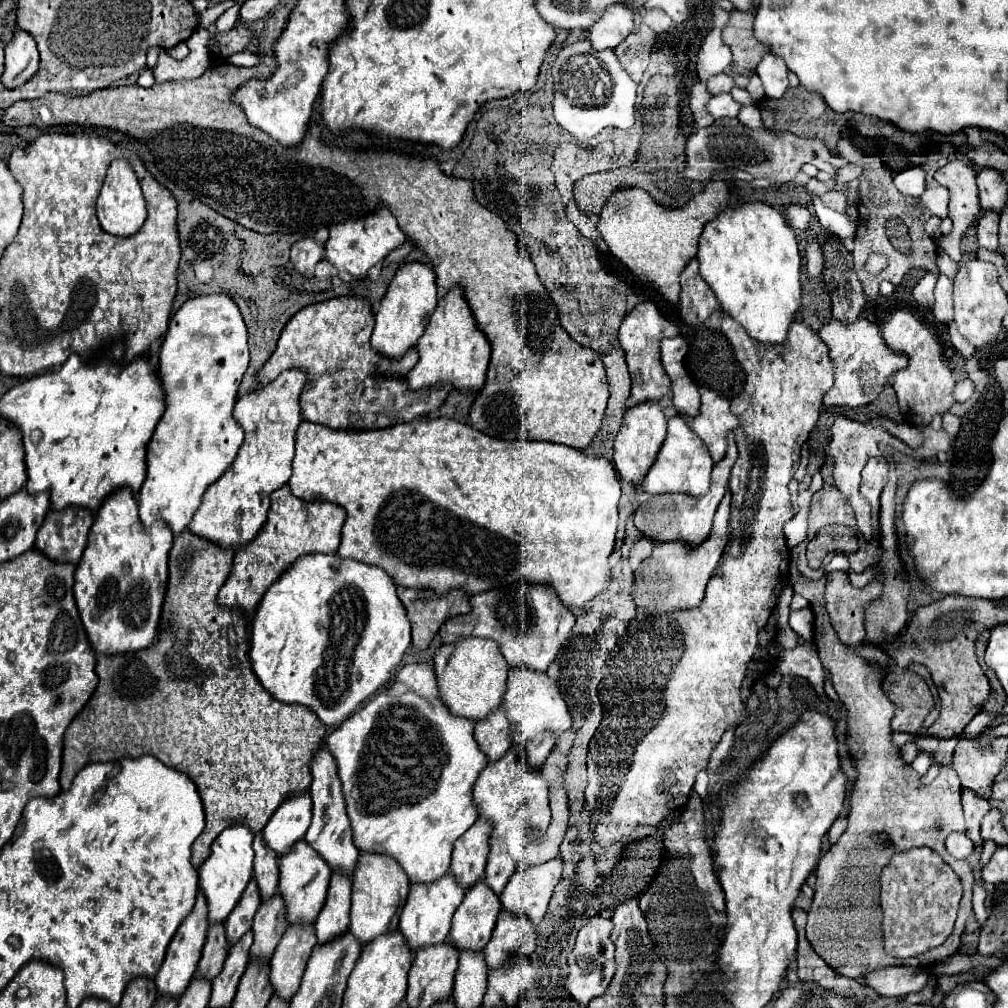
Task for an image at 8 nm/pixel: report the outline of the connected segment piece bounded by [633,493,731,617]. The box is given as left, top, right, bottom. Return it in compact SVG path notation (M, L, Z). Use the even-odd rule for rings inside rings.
M729 493L723 497L717 513L715 513L715 521L713 521L713 529L711 529L711 537L699 547L699 549L691 549L691 553L687 553L687 549L683 549L683 545L679 545L679 541L671 541L671 543L663 543L663 545L655 545L651 557L647 557L635 571L635 605L639 611L643 611L645 615L655 615L657 611L677 611L677 609L693 609L697 607L703 597L705 597L705 587L709 577L713 575L715 567L719 565L721 553L727 545L727 521L729 521Z

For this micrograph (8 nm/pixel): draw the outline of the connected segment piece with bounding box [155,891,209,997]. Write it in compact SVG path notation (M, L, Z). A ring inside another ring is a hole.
M197 891L197 901L195 901L195 907L191 909L191 913L185 917L183 925L179 925L175 937L171 939L169 947L167 947L167 953L165 953L165 961L159 969L159 973L155 975L155 985L157 985L157 991L161 995L171 995L171 997L179 997L189 981L193 979L193 973L197 971L197 963L201 959L201 951L203 951L203 945L205 945L205 937L207 937L207 929L209 929L209 921L207 921L207 901L203 897L201 891Z

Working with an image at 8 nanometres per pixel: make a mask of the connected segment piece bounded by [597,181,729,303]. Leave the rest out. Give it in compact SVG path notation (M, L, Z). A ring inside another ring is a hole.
M711 181L705 191L697 193L685 207L669 209L653 201L653 197L639 187L615 191L599 215L597 229L609 245L609 251L625 263L635 275L645 275L665 299L679 301L679 275L683 267L697 255L697 241L703 227L723 213L729 205L729 187L725 181Z

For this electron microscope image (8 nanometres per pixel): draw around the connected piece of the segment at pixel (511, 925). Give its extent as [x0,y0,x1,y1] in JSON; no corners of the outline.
[485,911,537,969]

